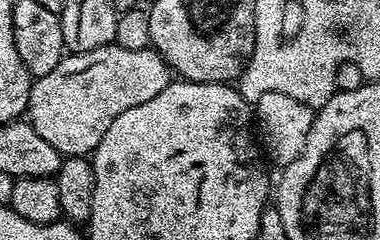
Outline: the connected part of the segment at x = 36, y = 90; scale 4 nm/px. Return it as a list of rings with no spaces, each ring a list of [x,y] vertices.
[[[116,42],[107,46],[99,46],[99,50],[75,52],[61,57],[59,66],[51,70],[51,74],[36,77],[29,99],[28,123],[44,138],[62,158],[66,156],[88,157],[99,146],[103,134],[107,134],[107,126],[123,114],[123,110],[131,110],[131,106],[140,106],[143,102],[155,98],[163,86],[161,72],[157,68],[166,67],[165,59],[152,46],[143,50],[123,50]]]

